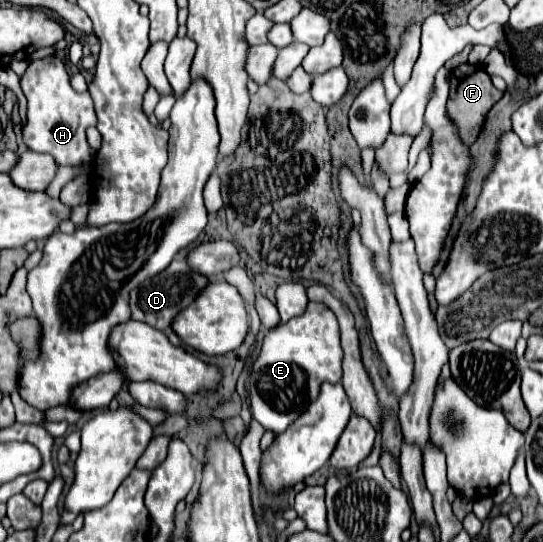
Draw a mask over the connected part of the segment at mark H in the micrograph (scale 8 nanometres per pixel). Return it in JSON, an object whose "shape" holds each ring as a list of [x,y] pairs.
{"shape":[[[57,56],[33,60],[21,76],[21,90],[27,98],[27,124],[23,128],[25,144],[35,152],[51,154],[61,166],[77,166],[93,160],[85,130],[97,122],[89,92],[75,92],[69,84],[65,64]]]}

